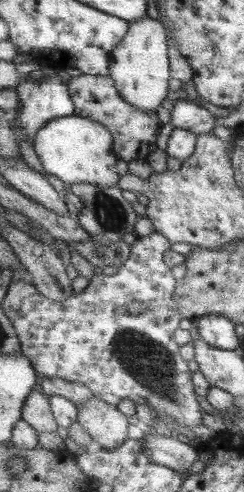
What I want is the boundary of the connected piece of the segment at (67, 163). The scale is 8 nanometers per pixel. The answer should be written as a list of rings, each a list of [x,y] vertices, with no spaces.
[[[69,115],[53,119],[39,130],[34,144],[46,171],[68,187],[81,183],[117,187],[118,182],[129,174],[129,162],[114,151],[112,132],[91,118]]]

